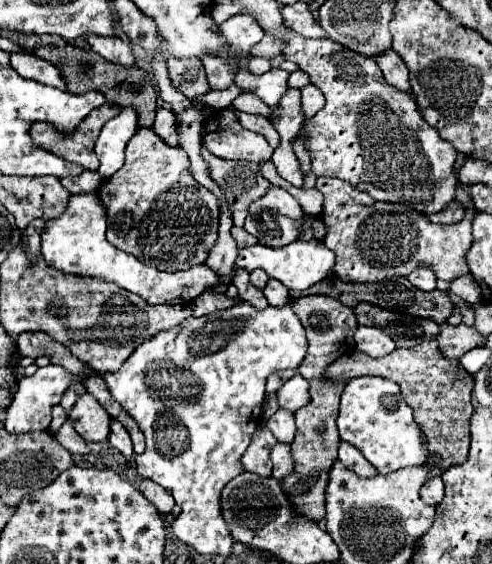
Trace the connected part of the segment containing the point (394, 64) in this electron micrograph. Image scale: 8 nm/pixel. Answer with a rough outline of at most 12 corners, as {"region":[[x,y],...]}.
{"region":[[394,50],[380,56],[388,84],[410,92],[408,68]]}

